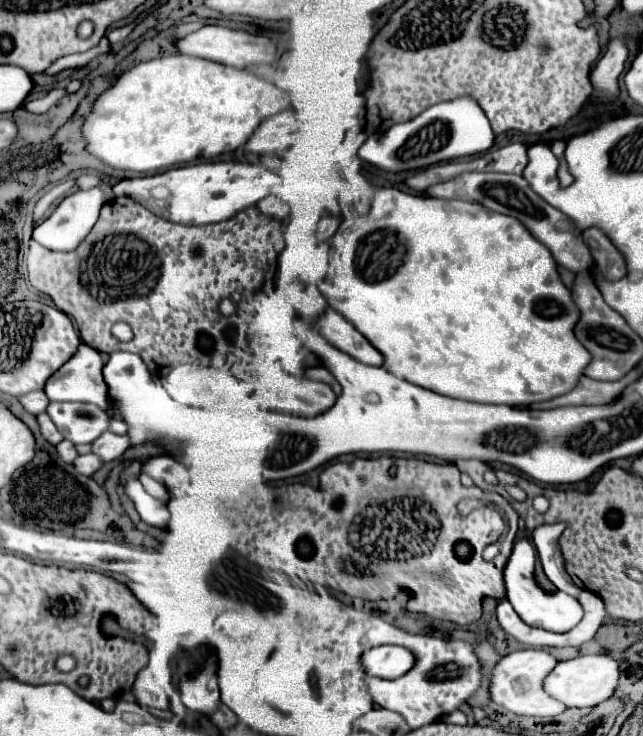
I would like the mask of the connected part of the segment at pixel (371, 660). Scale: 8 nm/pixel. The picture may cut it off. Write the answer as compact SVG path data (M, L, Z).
M382 645L372 647L362 655L364 673L380 679L396 679L414 665L414 657L404 647Z

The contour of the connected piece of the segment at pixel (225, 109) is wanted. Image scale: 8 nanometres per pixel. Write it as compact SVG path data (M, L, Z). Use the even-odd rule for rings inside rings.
M160 57L138 63L118 77L118 81L102 91L92 103L92 111L82 125L86 151L114 169L154 173L178 163L190 163L198 157L210 159L226 151L234 151L248 141L264 117L286 109L286 95L256 75L204 59L176 59Z

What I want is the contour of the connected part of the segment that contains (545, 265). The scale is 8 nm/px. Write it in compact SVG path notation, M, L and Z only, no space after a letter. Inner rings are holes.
M376 187L372 191L372 209L368 215L348 213L334 237L330 239L330 271L328 277L318 283L320 293L328 301L328 307L338 311L342 317L346 317L364 337L372 343L374 349L378 349L384 357L384 369L408 383L420 385L424 389L432 389L438 395L446 395L452 399L462 401L474 401L474 403L494 403L494 405L532 405L540 401L554 399L556 395L568 393L578 377L584 371L584 365L588 365L590 357L588 351L572 337L572 325L576 323L578 309L570 299L568 287L558 277L556 263L552 261L552 255L544 245L540 245L524 225L516 223L514 217L492 213L490 209L484 209L480 203L468 203L460 199L430 199L422 195L410 195L394 187Z

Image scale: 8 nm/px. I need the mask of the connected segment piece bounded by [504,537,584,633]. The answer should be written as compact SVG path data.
M520 537L514 543L510 561L504 569L504 583L506 583L506 599L512 603L514 611L518 613L518 617L530 625L530 627L540 627L546 631L554 631L554 633L566 633L568 629L572 629L574 625L578 625L578 621L582 619L584 611L580 607L580 603L574 597L568 597L568 593L562 591L554 591L548 593L544 591L536 579L534 579L534 561L536 561L536 547L532 545L532 541L528 537Z

